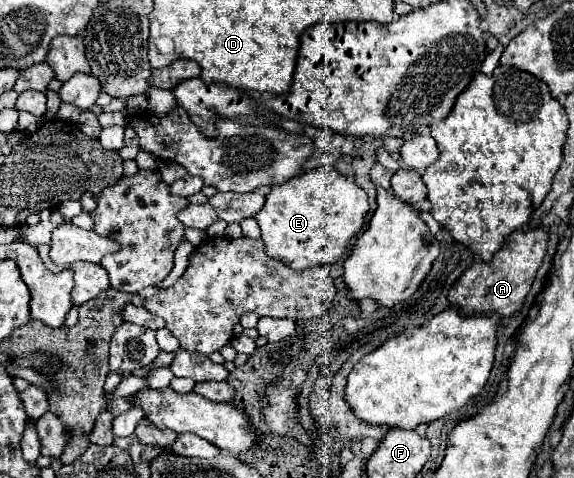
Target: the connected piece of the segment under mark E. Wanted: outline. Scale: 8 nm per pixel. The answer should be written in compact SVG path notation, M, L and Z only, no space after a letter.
M319 167L283 185L273 185L255 219L263 233L265 253L295 271L303 271L337 263L347 251L351 237L361 231L367 211L367 193L357 183L333 167Z

